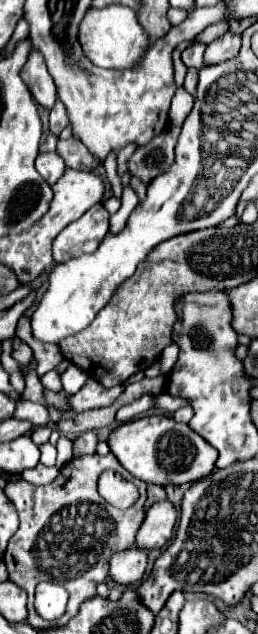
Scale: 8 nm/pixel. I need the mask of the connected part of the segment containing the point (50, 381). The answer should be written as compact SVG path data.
M47 372L47 374L43 374L43 378L41 378L41 382L43 382L43 386L45 388L49 388L49 390L55 390L55 392L59 392L61 390L61 380L59 380L59 372Z

